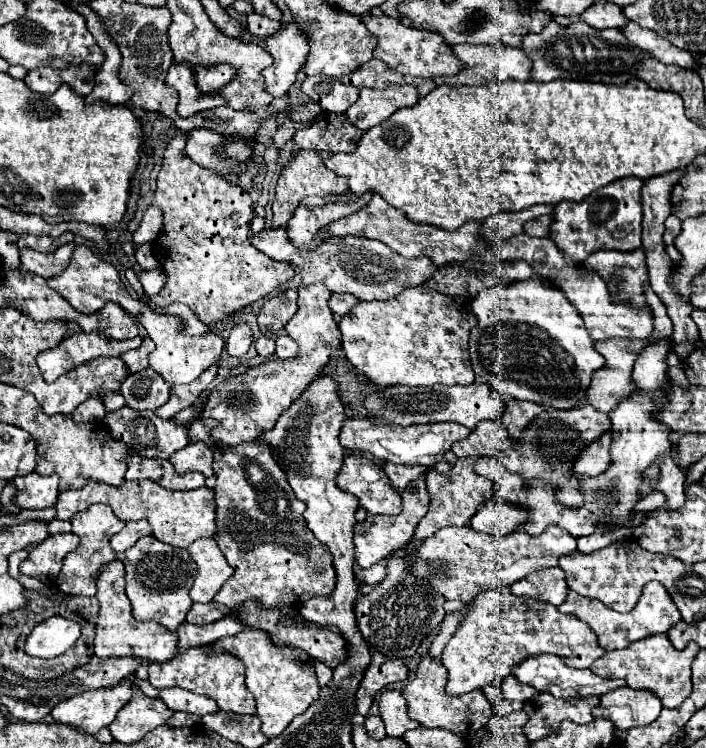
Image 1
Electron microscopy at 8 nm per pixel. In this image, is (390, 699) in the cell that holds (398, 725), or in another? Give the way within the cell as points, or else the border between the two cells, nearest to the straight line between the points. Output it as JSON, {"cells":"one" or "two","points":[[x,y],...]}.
{"cells":"one","points":[[396,724]]}

